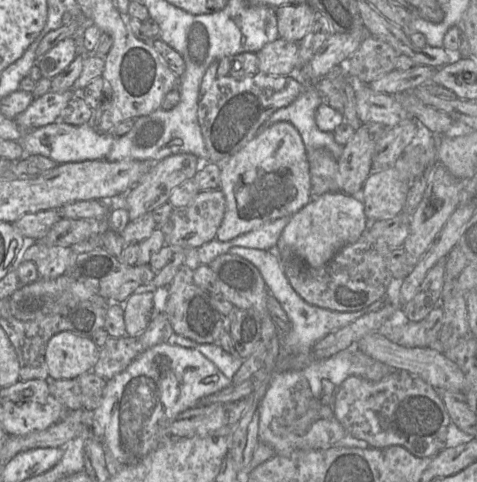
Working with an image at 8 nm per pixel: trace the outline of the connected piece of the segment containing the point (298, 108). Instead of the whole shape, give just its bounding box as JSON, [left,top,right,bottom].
[263,83,344,160]

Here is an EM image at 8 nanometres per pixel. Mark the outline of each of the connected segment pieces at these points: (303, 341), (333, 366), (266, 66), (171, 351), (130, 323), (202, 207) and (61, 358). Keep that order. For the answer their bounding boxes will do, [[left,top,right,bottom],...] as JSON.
[[228,247,387,355],[259,344,390,454],[258,38,299,75],[92,342,231,465],[121,290,154,336],[161,189,225,248],[45,331,100,380]]

